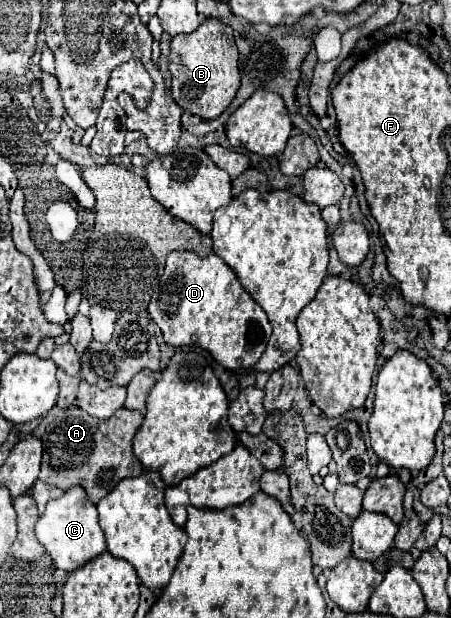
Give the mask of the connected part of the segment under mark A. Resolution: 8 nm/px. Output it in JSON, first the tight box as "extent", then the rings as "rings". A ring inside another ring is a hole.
{"extent":[39,406,143,504],"rings":[[[69,406],[51,420],[43,434],[43,462],[39,480],[67,490],[79,484],[89,494],[89,500],[97,504],[107,496],[123,478],[139,476],[143,472],[141,462],[131,450],[131,440],[143,422],[143,414],[129,408],[119,408],[111,418],[99,420],[89,416],[77,406]]]}

